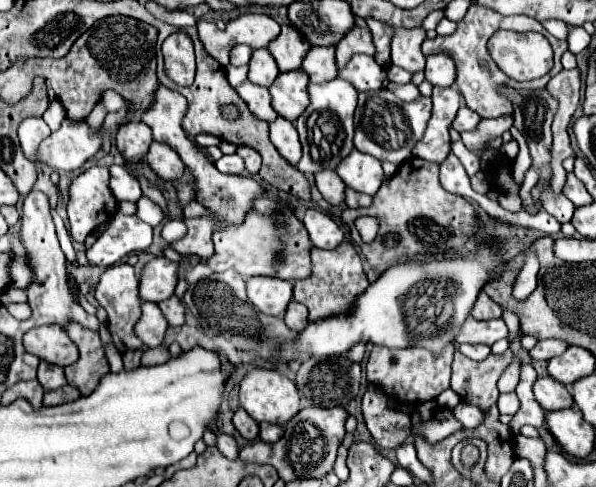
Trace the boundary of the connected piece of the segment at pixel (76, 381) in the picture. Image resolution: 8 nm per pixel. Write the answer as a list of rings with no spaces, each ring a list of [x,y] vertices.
[[[67,322],[65,332],[79,348],[79,360],[65,368],[67,382],[71,386],[79,386],[81,396],[87,396],[95,390],[99,384],[99,378],[109,372],[109,362],[105,358],[103,344],[99,340],[99,334],[93,330],[83,328],[77,322]]]

